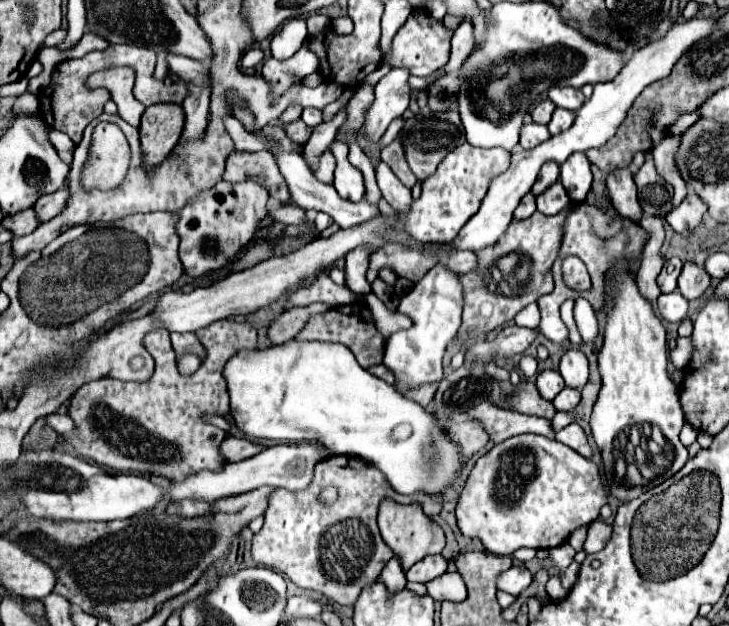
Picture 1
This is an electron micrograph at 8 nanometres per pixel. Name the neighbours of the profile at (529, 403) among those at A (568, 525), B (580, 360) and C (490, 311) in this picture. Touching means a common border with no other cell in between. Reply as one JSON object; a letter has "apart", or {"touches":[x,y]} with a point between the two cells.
{"A":"apart","B":"apart","C":"apart"}

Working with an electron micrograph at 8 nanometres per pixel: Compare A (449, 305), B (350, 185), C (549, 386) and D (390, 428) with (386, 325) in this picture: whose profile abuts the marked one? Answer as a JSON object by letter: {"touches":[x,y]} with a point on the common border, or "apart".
{"A":{"touches":[402,329]},"B":"apart","C":"apart","D":"apart"}

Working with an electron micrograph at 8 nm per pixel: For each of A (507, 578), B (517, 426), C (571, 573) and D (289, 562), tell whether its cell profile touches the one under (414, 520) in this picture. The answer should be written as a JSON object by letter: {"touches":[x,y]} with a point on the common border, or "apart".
{"A":"apart","B":"apart","C":"apart","D":{"touches":[398,502]}}

